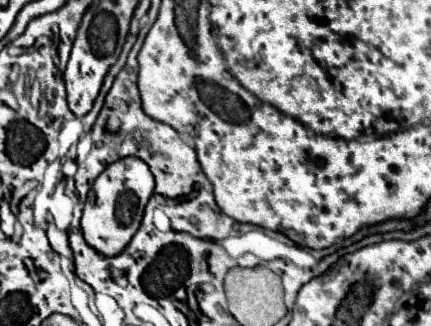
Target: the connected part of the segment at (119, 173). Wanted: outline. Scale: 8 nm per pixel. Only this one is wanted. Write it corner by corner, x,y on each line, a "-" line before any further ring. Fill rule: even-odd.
125,156
113,164
109,164
93,182
81,218
81,232
89,246
93,246
103,256
119,254
137,232
145,204
153,194
155,182
149,166
135,156

